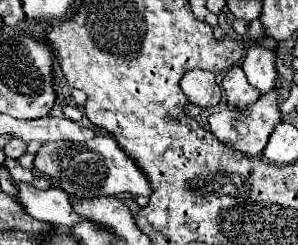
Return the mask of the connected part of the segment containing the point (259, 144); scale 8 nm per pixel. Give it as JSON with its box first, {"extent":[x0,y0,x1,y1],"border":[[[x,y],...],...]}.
{"extent":[209,73,281,156],"border":[[[277,73],[275,88],[269,94],[263,94],[259,98],[259,102],[255,102],[249,110],[239,112],[239,110],[223,108],[223,110],[217,110],[217,112],[209,114],[211,132],[217,136],[219,142],[223,142],[231,150],[239,150],[245,156],[261,156],[273,128],[281,122],[281,110],[279,110],[279,104],[277,104],[279,92],[281,92],[281,74]]]}

